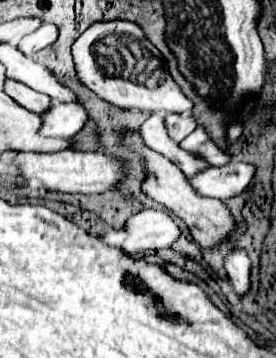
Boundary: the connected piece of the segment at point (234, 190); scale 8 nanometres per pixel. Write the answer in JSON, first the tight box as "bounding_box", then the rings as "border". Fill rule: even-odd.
{"bounding_box":[190,161,254,199],"border":[[[230,161],[224,167],[208,167],[206,171],[198,171],[198,175],[190,177],[190,185],[200,195],[212,199],[230,199],[244,193],[252,181],[254,165]]]}

